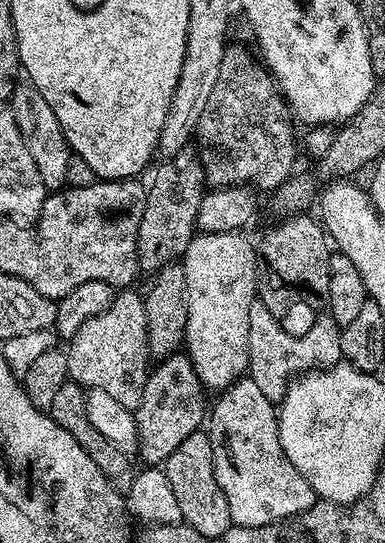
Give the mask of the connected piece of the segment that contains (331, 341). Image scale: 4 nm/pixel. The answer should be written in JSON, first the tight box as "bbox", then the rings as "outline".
{"bbox":[249,299,343,402],"outline":[[[255,299],[249,306],[249,378],[253,382],[257,382],[257,386],[261,389],[261,394],[265,394],[265,398],[269,398],[273,402],[282,401],[286,396],[291,381],[302,377],[304,374],[314,373],[316,370],[326,370],[334,368],[343,360],[341,354],[341,338],[339,337],[341,329],[335,323],[334,318],[329,314],[320,315],[319,320],[313,326],[313,330],[309,330],[300,336],[294,336],[284,330],[273,318],[273,314],[269,314],[269,310],[264,306],[262,300]]]}

